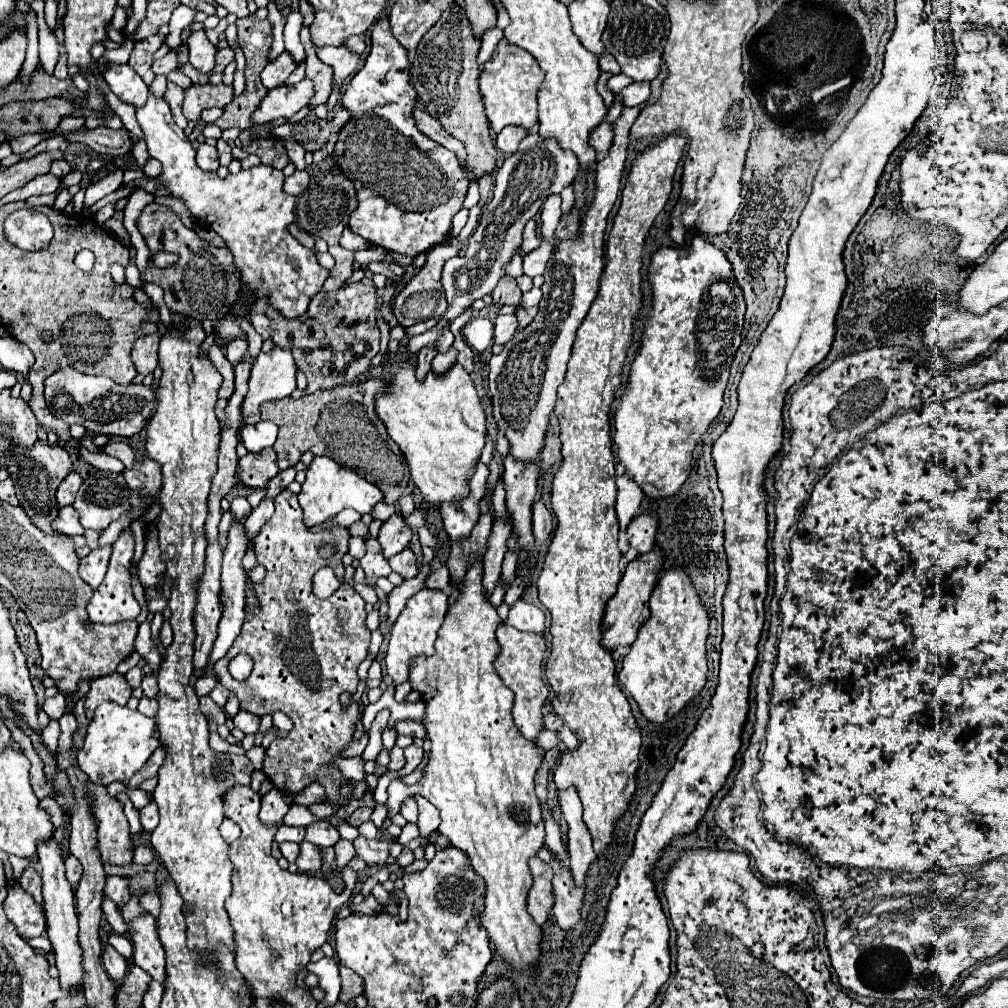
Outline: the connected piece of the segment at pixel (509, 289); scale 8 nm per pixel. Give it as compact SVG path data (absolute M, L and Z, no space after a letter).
M503 276L503 278L499 280L499 284L497 284L497 288L491 292L491 296L493 296L495 302L501 300L501 302L505 302L505 304L517 306L517 302L521 300L521 290L519 290L515 278Z

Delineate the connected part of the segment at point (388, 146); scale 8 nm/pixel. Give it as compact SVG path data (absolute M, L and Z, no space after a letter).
M387 18L373 26L371 40L371 52L365 66L351 78L345 88L341 104L351 114L351 118L339 132L339 140L331 158L341 174L353 182L357 192L357 208L349 216L349 228L363 236L369 244L387 252L417 256L451 238L451 220L463 206L469 178L451 150L419 132L413 118L417 92L409 82L407 52L397 44L397 40L393 40Z

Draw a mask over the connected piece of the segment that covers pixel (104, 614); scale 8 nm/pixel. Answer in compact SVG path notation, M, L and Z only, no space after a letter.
M127 528L125 532L121 532L117 542L113 544L113 554L111 554L111 560L109 560L107 576L105 576L103 584L95 590L91 602L87 604L87 612L89 612L89 618L93 622L115 624L115 622L123 622L123 620L135 620L139 616L141 606L133 596L131 576L129 576L129 568L131 568L131 562L133 562L133 550L135 550L135 534Z

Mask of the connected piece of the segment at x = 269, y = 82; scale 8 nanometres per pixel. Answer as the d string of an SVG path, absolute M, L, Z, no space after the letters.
M283 52L283 54L279 54L271 64L267 64L265 66L265 70L261 72L261 82L265 84L265 88L277 88L279 84L283 84L287 78L289 78L289 74L293 72L297 68L297 64L295 64L295 60L293 60L293 56L289 56L287 52Z

